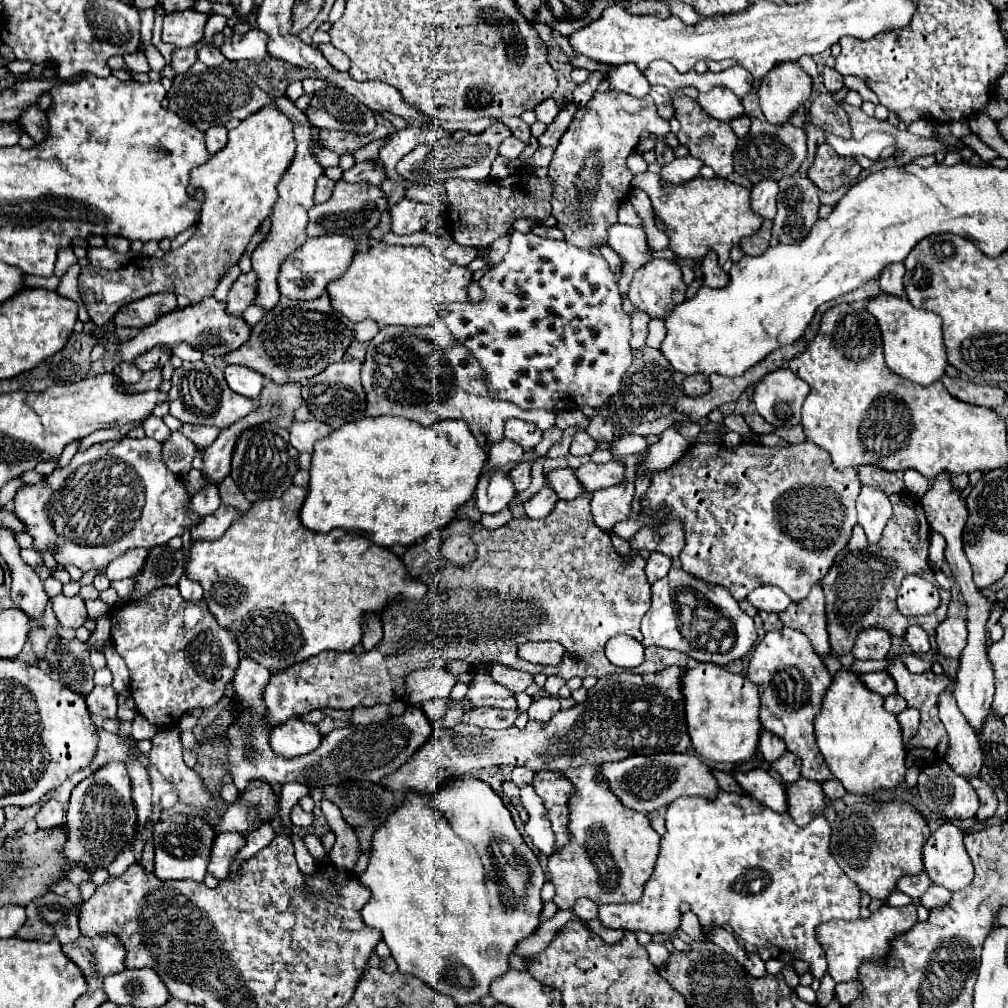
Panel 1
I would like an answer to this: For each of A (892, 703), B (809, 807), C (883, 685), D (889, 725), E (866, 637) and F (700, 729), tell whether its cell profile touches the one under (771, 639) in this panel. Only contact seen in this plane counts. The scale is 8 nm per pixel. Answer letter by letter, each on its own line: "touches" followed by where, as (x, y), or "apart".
A: apart
B: touches (811, 779)
C: apart
D: touches (814, 730)
E: apart
F: touches (760, 699)

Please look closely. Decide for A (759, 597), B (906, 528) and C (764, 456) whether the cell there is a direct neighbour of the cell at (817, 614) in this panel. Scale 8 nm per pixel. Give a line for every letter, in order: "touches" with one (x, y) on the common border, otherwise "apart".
A: touches (785, 608)
B: touches (825, 618)
C: touches (807, 594)

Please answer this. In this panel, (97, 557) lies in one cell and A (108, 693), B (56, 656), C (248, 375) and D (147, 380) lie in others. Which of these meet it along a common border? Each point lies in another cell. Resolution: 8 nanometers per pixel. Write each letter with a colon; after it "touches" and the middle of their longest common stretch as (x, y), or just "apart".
A: apart
B: apart
C: apart
D: apart

